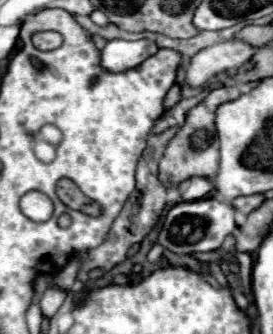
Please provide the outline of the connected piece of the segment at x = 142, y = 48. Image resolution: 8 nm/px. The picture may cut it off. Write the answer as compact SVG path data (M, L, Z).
M142 38L142 40L110 40L106 48L102 50L102 66L110 72L126 72L136 66L140 66L146 58L154 56L160 48L154 46L154 42Z

